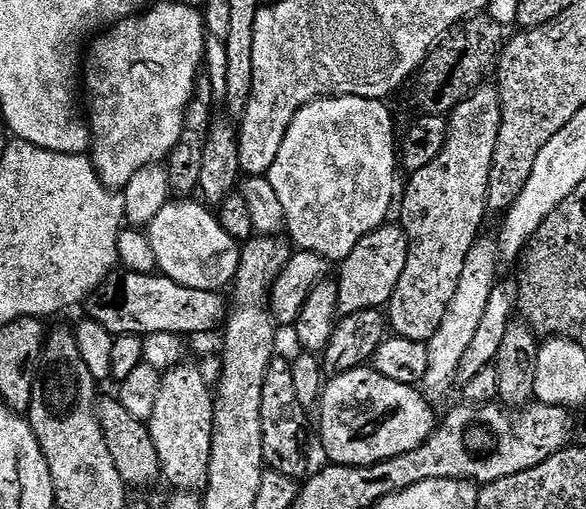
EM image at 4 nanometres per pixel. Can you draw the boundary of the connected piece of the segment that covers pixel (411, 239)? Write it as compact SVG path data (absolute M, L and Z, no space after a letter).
M484 84L471 93L465 101L452 110L447 124L447 142L443 151L425 168L410 175L411 183L407 191L402 191L403 219L401 225L407 233L407 263L401 280L389 303L389 326L398 337L428 343L457 292L457 280L461 280L461 271L465 260L480 237L483 217L488 217L487 193L489 192L489 168L493 164L493 148L497 144L497 132L501 132L501 104L499 88L495 84Z

